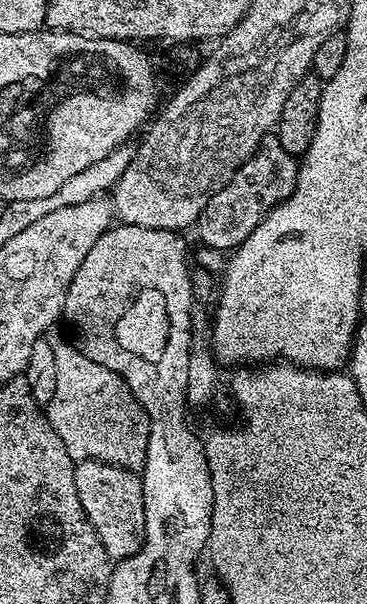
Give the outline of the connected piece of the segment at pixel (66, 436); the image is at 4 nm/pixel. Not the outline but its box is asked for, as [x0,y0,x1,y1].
[45,341,151,471]

